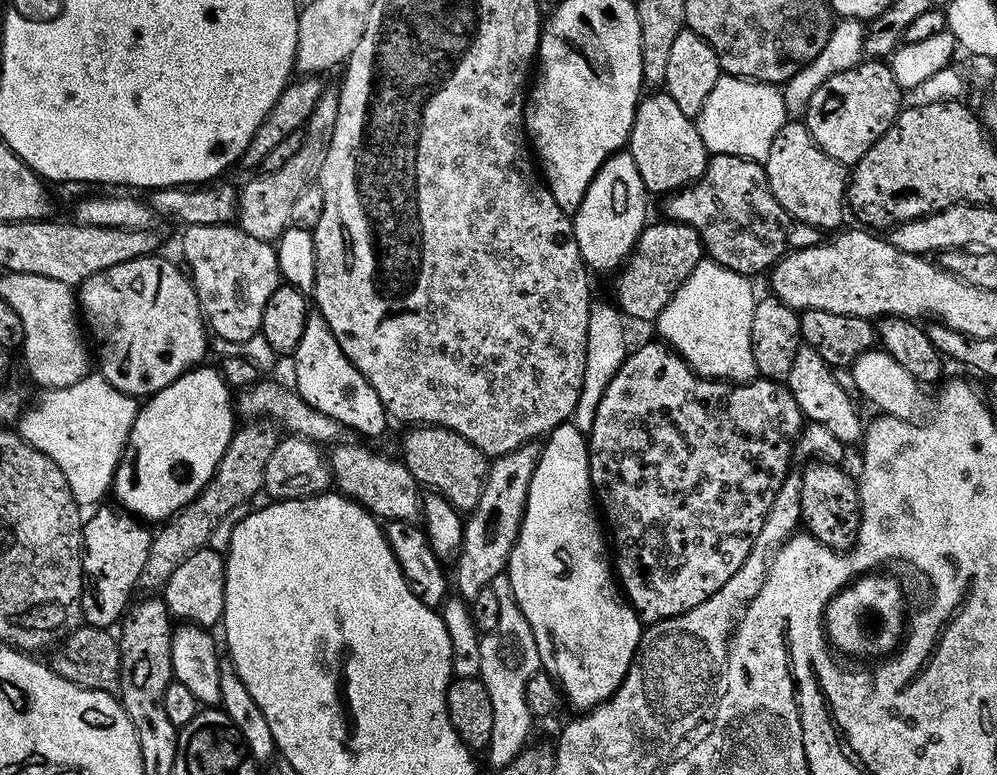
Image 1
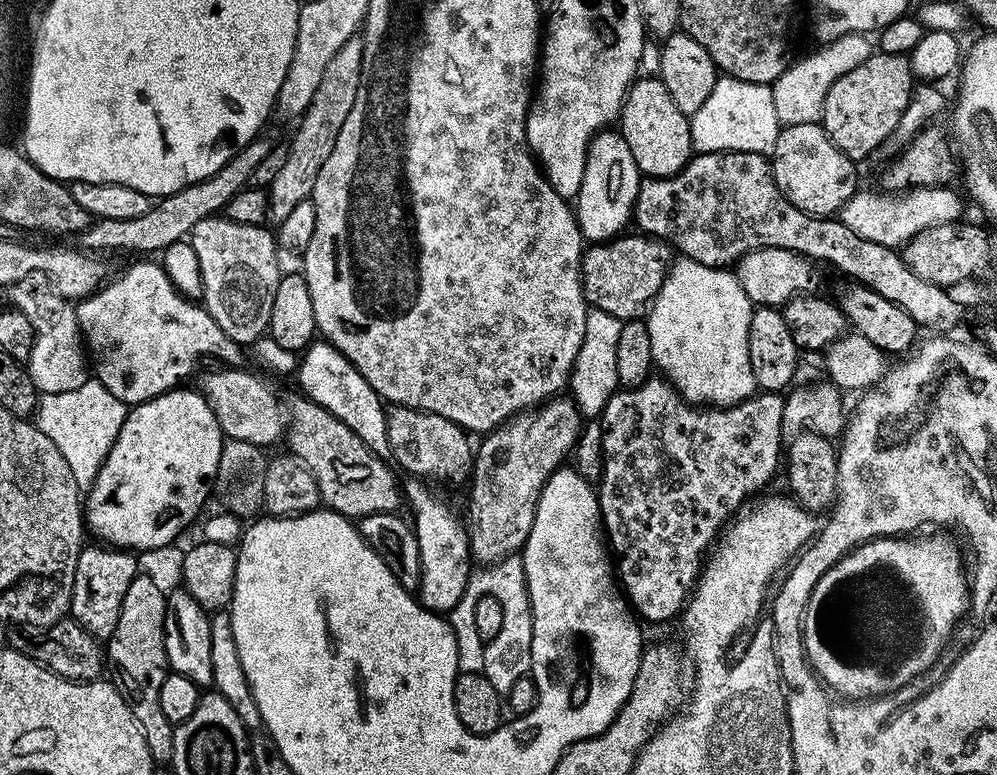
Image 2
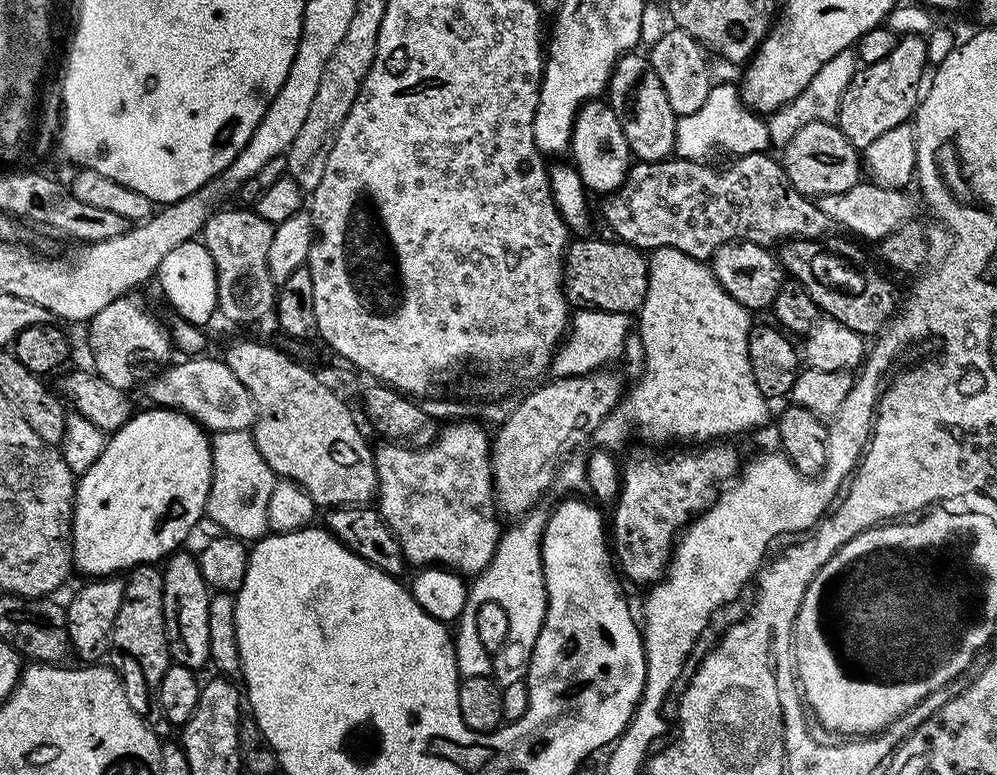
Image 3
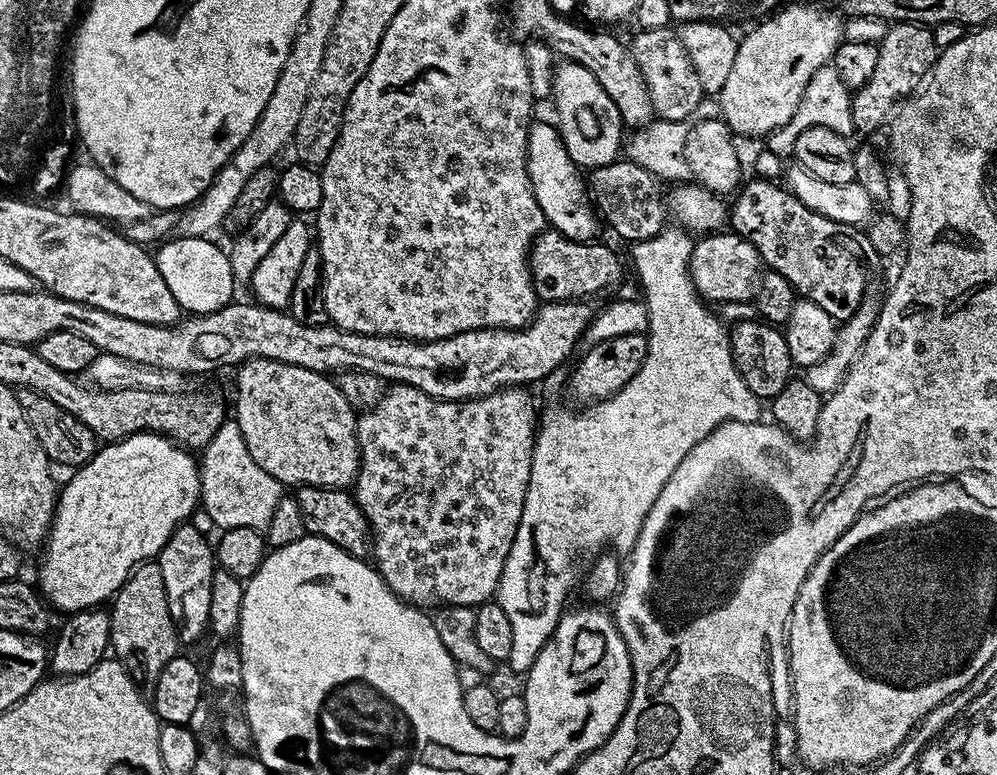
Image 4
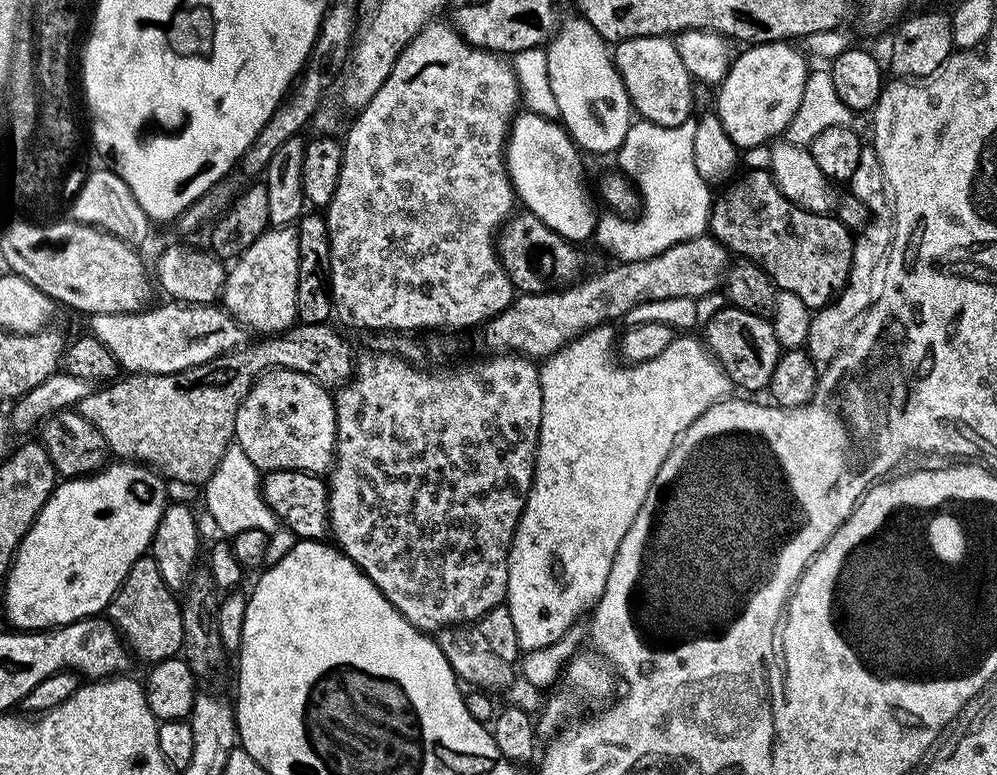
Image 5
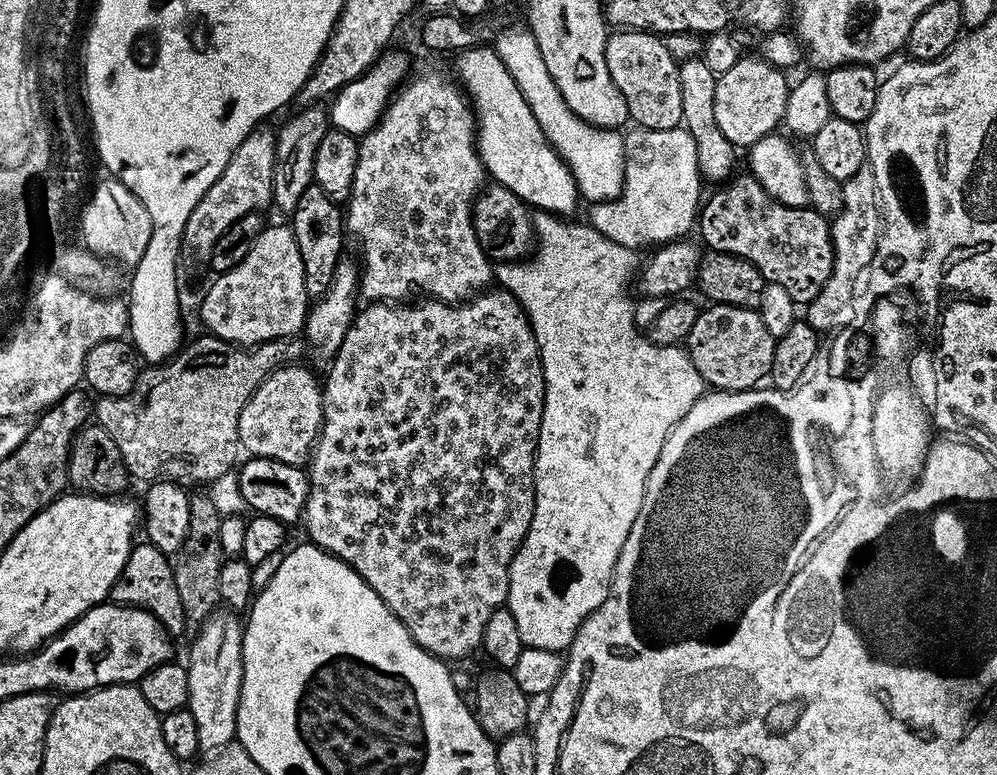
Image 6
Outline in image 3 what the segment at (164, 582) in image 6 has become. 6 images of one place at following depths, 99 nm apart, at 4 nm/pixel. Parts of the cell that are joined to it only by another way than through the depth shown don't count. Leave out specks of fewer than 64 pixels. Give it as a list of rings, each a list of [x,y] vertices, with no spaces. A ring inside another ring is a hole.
[[[141,564],[131,569],[124,580],[124,601],[118,606],[118,618],[114,618],[110,645],[111,663],[126,681],[129,700],[137,705],[146,703],[148,696],[150,700],[150,694],[160,687],[162,674],[168,669],[170,657],[165,630],[164,573],[159,567]]]

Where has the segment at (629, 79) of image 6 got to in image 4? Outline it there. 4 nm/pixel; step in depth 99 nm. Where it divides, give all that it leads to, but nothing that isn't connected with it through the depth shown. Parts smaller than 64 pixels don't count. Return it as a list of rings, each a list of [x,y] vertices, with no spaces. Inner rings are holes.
[[[675,27],[673,29],[648,28],[645,32],[638,33],[633,40],[630,40],[630,47],[634,58],[638,62],[638,68],[642,70],[642,76],[646,78],[646,86],[650,90],[655,115],[661,120],[679,121],[687,121],[689,118],[695,117],[700,104],[705,101],[706,95],[702,83],[699,81],[698,72],[691,64],[690,54],[687,53],[686,46],[680,40],[679,31]]]

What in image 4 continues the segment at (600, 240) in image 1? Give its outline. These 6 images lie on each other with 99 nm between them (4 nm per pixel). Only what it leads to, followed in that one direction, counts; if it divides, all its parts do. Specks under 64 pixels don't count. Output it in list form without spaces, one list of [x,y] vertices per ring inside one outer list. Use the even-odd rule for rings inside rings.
[[[564,62],[561,68],[559,65],[554,72],[555,100],[556,112],[560,115],[560,137],[575,164],[581,169],[591,170],[611,164],[621,155],[620,131],[625,131],[626,125],[620,118],[614,98],[606,94],[602,82],[598,82],[589,68],[575,62]]]

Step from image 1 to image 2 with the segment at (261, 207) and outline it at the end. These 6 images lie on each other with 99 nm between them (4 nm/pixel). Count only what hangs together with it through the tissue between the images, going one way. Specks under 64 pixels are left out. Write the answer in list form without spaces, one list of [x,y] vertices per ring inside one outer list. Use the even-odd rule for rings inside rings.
[[[359,35],[351,36],[346,46],[342,46],[342,50],[338,50],[338,54],[334,54],[334,58],[330,58],[326,65],[326,70],[322,73],[322,82],[318,85],[318,91],[314,93],[314,102],[310,102],[303,116],[299,117],[297,124],[300,125],[288,144],[290,155],[286,158],[286,166],[282,166],[278,178],[274,178],[272,183],[268,215],[273,221],[285,220],[293,212],[294,206],[298,206],[298,202],[311,197],[314,182],[318,182],[318,170],[322,170],[326,158],[330,158],[330,150],[334,150],[334,142],[338,142],[338,133],[354,107],[354,98],[358,98],[364,69],[363,53],[363,39]]]

